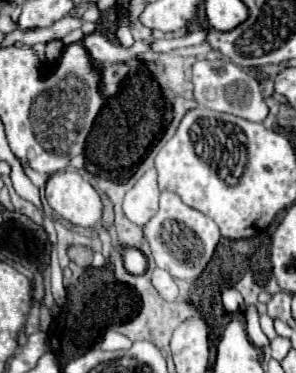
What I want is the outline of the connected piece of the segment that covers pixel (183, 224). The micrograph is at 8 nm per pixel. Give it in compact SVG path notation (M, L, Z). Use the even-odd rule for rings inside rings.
M162 192L160 210L144 226L144 238L150 244L158 268L168 270L178 280L192 282L204 272L206 264L210 262L214 248L220 240L220 230L212 218L204 216L194 208L188 208L184 202L180 202L176 194Z

